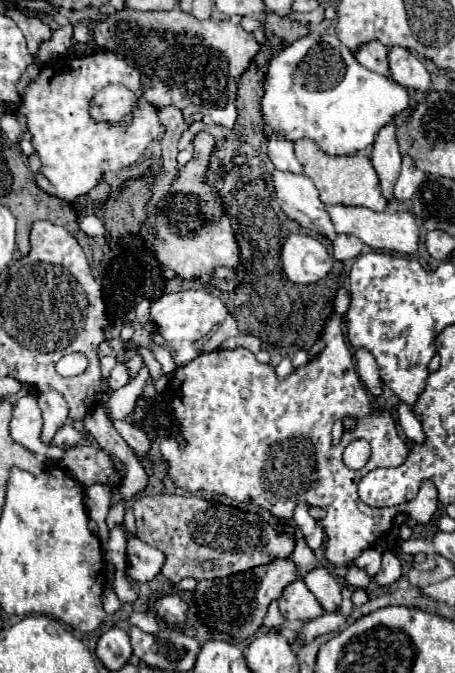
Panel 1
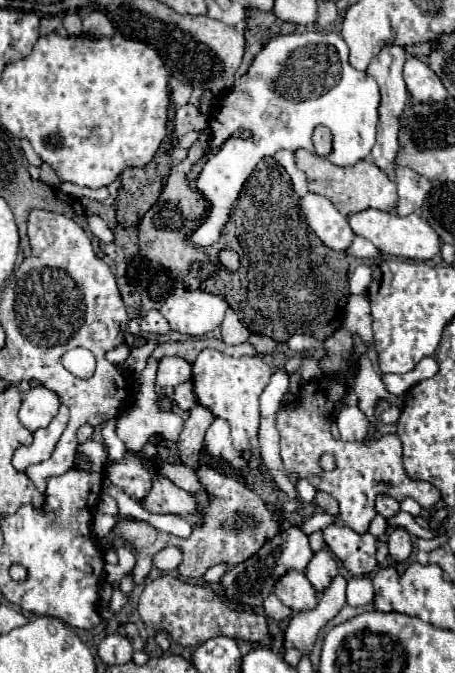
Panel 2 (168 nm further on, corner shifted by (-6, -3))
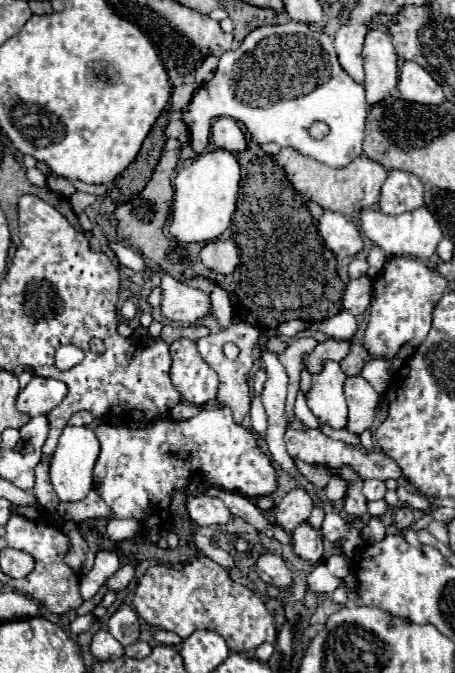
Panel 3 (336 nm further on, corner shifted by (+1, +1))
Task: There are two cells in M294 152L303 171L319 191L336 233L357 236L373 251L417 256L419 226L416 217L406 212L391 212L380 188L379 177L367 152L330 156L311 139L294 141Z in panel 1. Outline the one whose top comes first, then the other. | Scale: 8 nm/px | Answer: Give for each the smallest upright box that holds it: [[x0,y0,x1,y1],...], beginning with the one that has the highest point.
[[294,139,390,212],[326,205,420,257]]

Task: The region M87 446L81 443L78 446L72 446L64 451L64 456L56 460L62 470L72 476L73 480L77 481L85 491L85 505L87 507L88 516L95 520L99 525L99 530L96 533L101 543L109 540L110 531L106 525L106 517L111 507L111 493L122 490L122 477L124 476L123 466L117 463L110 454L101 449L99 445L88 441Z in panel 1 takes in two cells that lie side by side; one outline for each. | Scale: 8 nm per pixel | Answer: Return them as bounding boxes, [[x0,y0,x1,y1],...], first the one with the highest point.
[[56,441,123,493],[85,484,111,543]]

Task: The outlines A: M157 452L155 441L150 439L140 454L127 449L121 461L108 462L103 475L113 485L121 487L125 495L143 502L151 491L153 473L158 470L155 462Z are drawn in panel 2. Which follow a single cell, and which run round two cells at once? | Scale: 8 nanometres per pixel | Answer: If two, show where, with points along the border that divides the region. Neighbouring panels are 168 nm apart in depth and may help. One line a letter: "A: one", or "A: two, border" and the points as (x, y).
A: one

